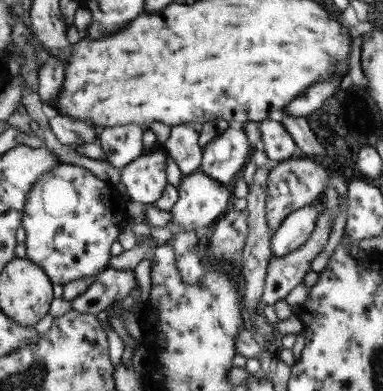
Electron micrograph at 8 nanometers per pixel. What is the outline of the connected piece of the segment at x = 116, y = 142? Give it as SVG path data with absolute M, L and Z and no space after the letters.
M137 124L109 126L99 134L98 142L102 144L108 162L114 167L123 168L146 153L143 146L144 133L145 128Z

